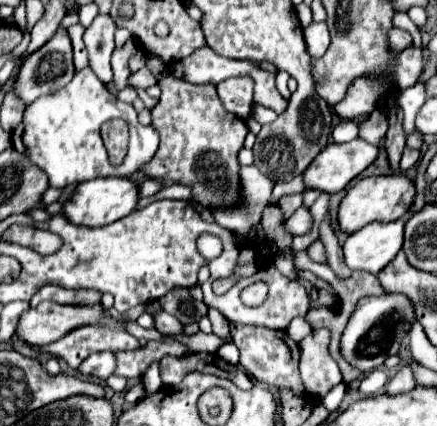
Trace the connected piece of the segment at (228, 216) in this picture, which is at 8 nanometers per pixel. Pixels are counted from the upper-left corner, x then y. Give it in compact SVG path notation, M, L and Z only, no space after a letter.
M256 165L240 169L242 179L242 205L234 211L212 211L218 225L238 231L242 237L250 231L250 225L260 221L264 207L270 203L274 183L258 171Z

